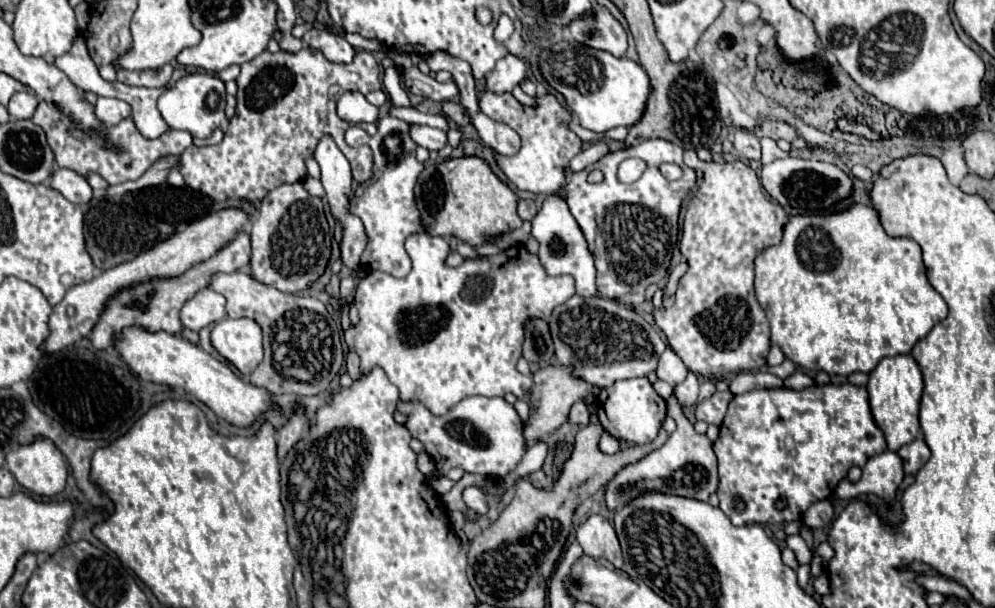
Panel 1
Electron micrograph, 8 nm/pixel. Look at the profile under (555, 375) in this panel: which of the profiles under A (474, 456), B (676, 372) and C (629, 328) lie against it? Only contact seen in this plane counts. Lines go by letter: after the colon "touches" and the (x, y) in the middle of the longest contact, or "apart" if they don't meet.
A: touches (524, 435)
B: apart
C: touches (578, 375)

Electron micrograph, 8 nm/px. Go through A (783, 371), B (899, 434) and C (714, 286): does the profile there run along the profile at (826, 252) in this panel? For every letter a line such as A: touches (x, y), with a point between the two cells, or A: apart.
A: touches (792, 361)
B: touches (888, 356)
C: touches (754, 280)

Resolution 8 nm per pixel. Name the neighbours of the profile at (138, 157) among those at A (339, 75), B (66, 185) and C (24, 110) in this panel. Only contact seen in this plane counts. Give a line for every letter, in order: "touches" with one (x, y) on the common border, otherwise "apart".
A: touches (162, 157)
B: touches (71, 169)
C: touches (35, 109)

